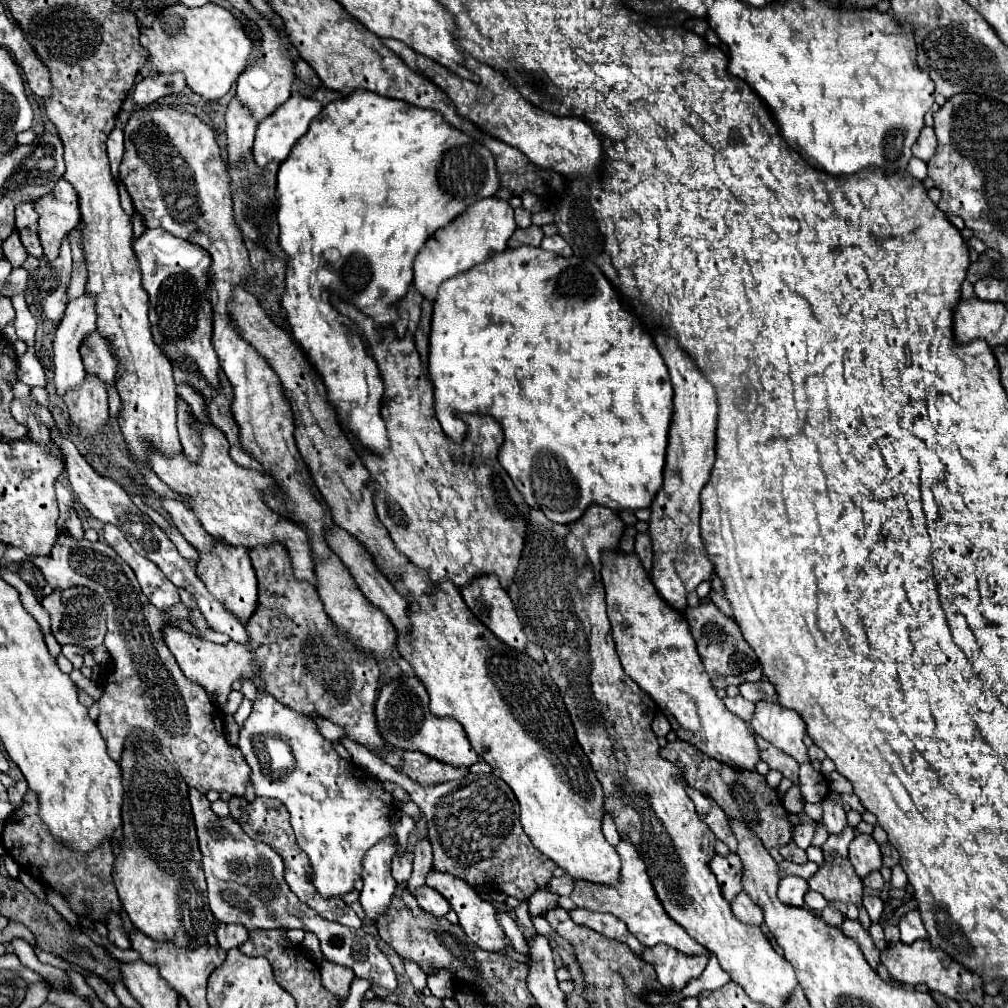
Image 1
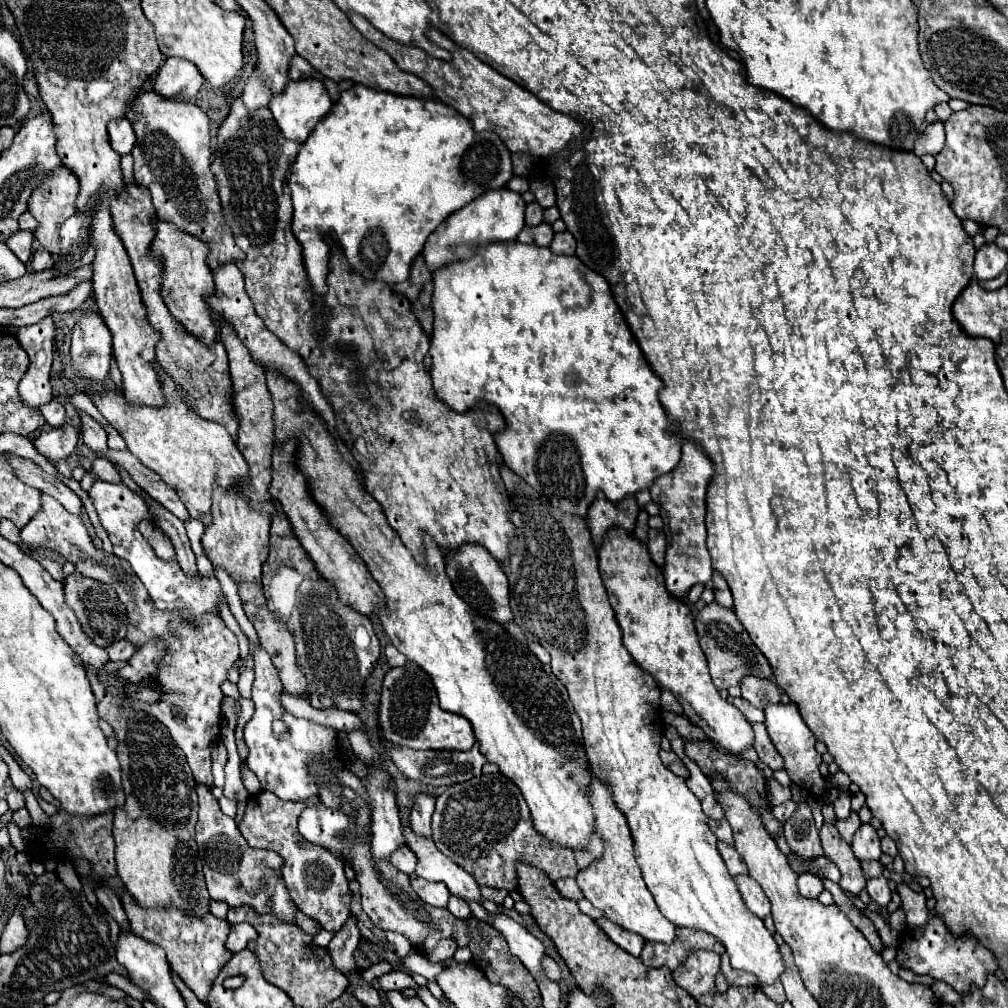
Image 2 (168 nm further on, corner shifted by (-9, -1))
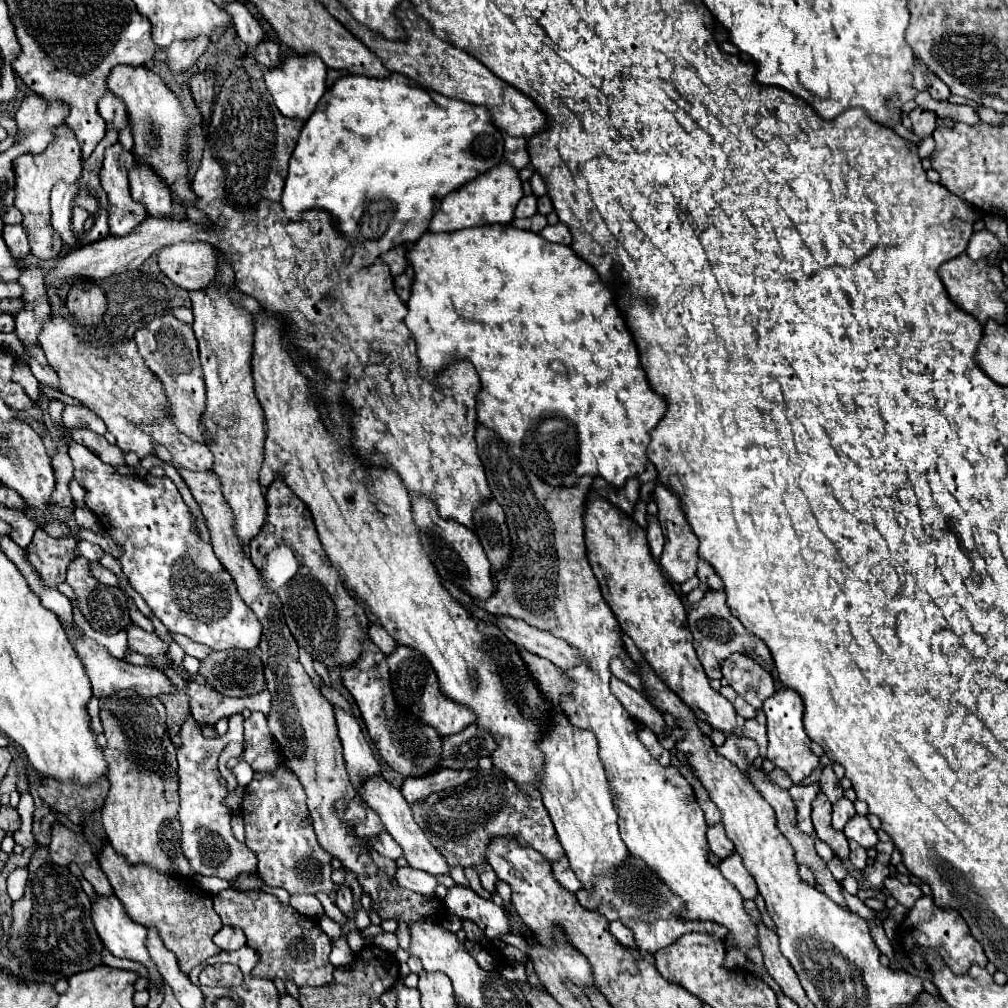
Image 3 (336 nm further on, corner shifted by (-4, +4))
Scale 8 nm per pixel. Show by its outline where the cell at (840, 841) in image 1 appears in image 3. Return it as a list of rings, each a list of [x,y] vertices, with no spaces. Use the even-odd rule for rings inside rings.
[[[841,797],[837,803],[833,803],[833,827],[837,831],[843,831],[845,823],[855,815],[855,807],[849,799]]]

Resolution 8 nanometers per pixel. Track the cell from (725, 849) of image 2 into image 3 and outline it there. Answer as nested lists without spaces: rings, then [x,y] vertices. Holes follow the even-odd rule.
[[[711,825],[709,829],[707,829],[707,841],[709,841],[709,849],[717,855],[717,857],[721,857],[721,859],[725,859],[727,855],[731,855],[733,853],[733,843],[727,839],[727,835],[725,835],[725,831],[723,831],[723,825]]]

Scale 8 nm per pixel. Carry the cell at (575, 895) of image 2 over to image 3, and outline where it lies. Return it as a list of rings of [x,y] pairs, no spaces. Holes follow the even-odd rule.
[[[563,857],[559,859],[557,863],[553,863],[553,873],[555,873],[555,879],[569,891],[579,891],[581,889],[581,881],[577,879],[577,875],[573,873],[573,869],[569,867],[569,861]]]

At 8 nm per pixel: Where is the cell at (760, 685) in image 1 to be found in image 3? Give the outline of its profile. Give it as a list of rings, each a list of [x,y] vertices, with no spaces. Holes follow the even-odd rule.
[[[735,653],[721,663],[721,673],[729,685],[755,709],[761,709],[763,701],[775,693],[775,683],[769,671],[765,671],[751,657]]]

